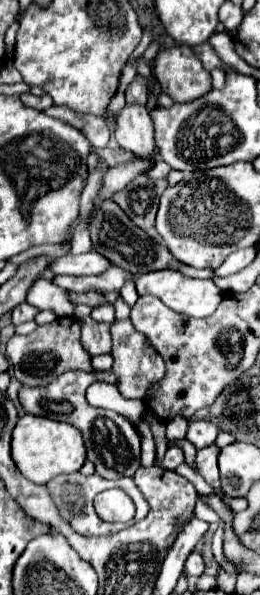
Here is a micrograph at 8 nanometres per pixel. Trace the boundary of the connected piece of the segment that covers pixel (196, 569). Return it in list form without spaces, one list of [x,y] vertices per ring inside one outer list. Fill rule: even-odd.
[[[199,552],[189,554],[189,558],[187,558],[187,562],[185,562],[185,574],[199,578],[199,576],[203,574],[203,570],[205,570],[205,564],[203,564],[201,554],[199,554]]]

